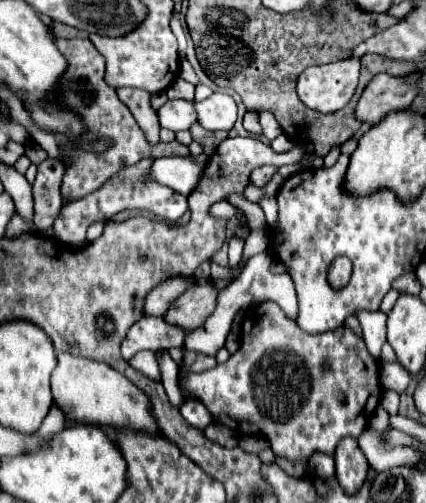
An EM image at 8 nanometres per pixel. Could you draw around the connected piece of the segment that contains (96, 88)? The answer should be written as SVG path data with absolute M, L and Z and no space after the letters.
M54 38L54 42L56 42L58 50L68 60L68 70L60 78L60 104L74 110L86 124L86 134L82 138L76 140L76 138L58 136L58 140L60 142L90 142L90 140L98 140L98 138L114 138L114 142L116 142L104 154L90 154L90 152L82 152L82 150L66 150L72 164L66 170L64 182L62 182L62 196L64 198L68 198L68 200L84 198L86 194L98 190L120 168L136 164L146 156L152 156L152 158L190 156L188 146L184 146L180 142L178 142L178 146L162 146L162 144L150 146L146 142L146 136L140 130L140 126L136 124L136 120L132 118L130 110L120 102L120 98L116 96L116 90L110 88L104 82L104 58L100 56L100 52L96 52L94 44L88 38L86 40L82 40L82 38L72 38L72 40Z

